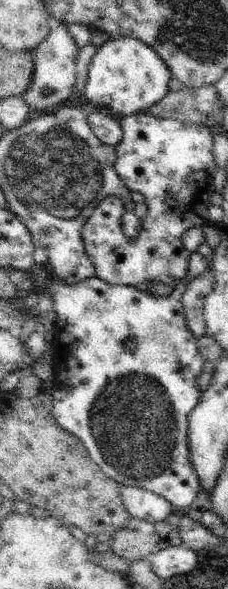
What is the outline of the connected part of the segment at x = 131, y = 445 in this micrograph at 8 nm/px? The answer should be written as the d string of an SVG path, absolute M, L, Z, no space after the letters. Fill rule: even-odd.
M197 251L191 253L189 257L189 264L187 267L186 275L179 284L175 285L173 292L167 296L153 296L139 290L138 288L133 288L130 286L123 285L110 285L99 278L91 277L83 282L75 284L75 286L67 286L58 284L59 282L55 280L52 276L53 273L46 266L36 269L36 265L31 268L30 272L26 273L27 277L32 277L34 279L33 289L37 293L49 294L55 302L55 314L57 314L57 320L55 327L53 329L53 347L54 347L54 357L51 364L57 370L55 375L55 388L51 391L52 394L52 410L53 416L55 417L55 422L69 434L77 436L79 440L83 441L85 448L89 456L95 461L95 464L103 470L103 472L111 477L115 482L121 485L142 488L147 490L147 492L153 492L157 496L163 496L165 500L168 500L173 508L187 508L195 500L198 491L201 490L201 482L199 482L199 476L191 464L191 452L189 452L189 416L193 412L194 408L197 406L199 397L202 395L201 390L197 389L198 377L201 374L203 364L205 360L203 356L200 355L199 349L197 348L197 338L191 333L189 326L187 326L186 316L184 314L184 306L181 304L181 299L185 290L189 288L189 284L201 276L205 270L210 267L209 259L197 254ZM129 340L135 340L135 350L127 350L127 342Z

